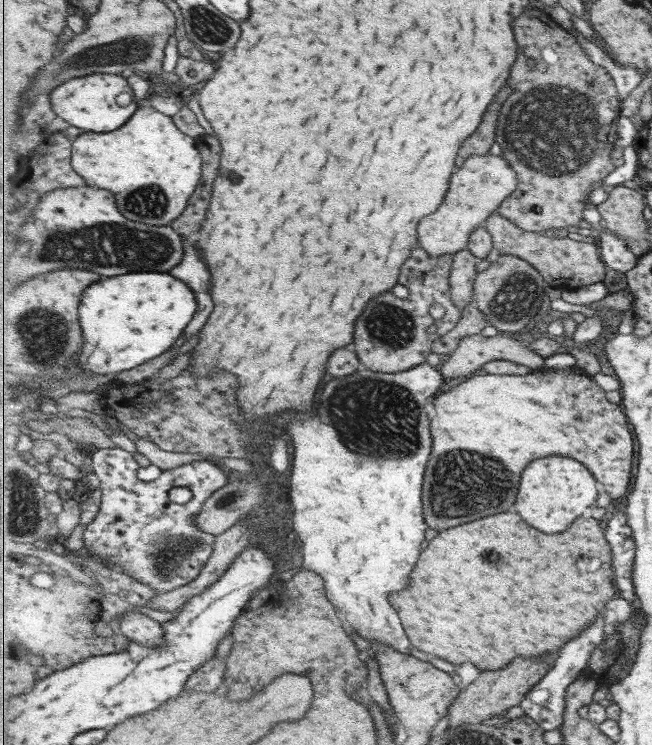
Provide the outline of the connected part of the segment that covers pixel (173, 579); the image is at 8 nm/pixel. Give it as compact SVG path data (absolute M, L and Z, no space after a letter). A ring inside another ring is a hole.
M115 447L111 449L98 449L91 458L93 471L99 479L101 490L101 504L96 517L86 526L83 532L85 546L83 553L90 556L92 561L107 563L107 566L117 567L121 571L133 573L135 578L143 581L157 593L175 590L178 586L185 586L191 580L195 580L209 562L216 548L216 535L207 534L197 526L197 516L206 501L217 493L220 488L229 484L231 475L223 466L217 466L210 460L189 462L185 466L163 469L160 476L145 482L137 478L139 462L135 460L133 453ZM175 486L185 486L191 490L193 498L184 504L176 504L169 500L169 490Z

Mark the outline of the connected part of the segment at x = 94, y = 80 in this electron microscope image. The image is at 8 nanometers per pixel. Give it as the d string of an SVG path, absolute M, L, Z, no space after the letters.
M105 73L69 80L51 94L50 102L57 116L61 116L63 120L67 120L77 128L91 132L113 132L121 128L141 105L141 102L135 98L129 82L123 76Z

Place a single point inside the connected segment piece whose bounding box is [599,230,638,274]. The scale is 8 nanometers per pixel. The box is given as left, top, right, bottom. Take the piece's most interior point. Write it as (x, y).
(617, 255)

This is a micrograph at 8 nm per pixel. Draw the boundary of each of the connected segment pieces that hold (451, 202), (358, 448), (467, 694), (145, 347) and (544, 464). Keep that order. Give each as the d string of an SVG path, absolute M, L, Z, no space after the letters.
M475 154L469 157L467 162L461 168L457 168L457 172L452 175L450 189L448 196L445 197L444 205L440 207L440 210L429 215L420 223L418 238L420 247L425 248L431 256L435 257L445 254L455 254L455 252L467 249L472 238L472 233L485 226L488 219L500 210L505 200L511 198L512 194L517 192L518 188L520 188L519 176L517 176L516 170L513 170L513 167L509 166L509 162L507 162L505 157L493 156L493 154Z
M426 362L400 374L375 372L373 376L373 370L361 368L351 376L329 380L321 392L315 414L299 418L299 436L295 422L291 420L287 424L294 446L290 477L294 508L292 528L302 542L302 562L299 569L290 568L273 574L269 584L285 582L302 569L319 573L324 578L327 597L345 614L345 619L359 636L367 641L381 641L409 655L409 647L413 646L387 596L409 584L409 574L423 550L427 522L423 516L421 494L433 444L431 418L425 412L425 402L439 392L444 381L445 376Z
M547 654L545 658L515 658L505 670L481 672L479 678L471 682L449 708L448 728L456 728L461 724L478 724L477 721L502 716L515 706L521 705L533 686L552 669L553 662L559 654Z
M137 272L137 274L123 274L123 276L117 276L117 278L107 278L107 280L101 280L93 286L89 286L89 290L85 290L85 298L81 302L81 326L85 330L85 350L83 350L83 356L80 356L78 362L78 371L79 375L82 373L88 377L98 374L117 374L121 370L129 370L129 368L135 368L155 356L161 356L163 352L167 352L179 338L181 334L185 332L185 328L189 326L189 322L193 320L193 316L197 314L197 298L195 298L195 292L189 288L189 284L181 282L179 278L167 274L167 272Z
M553 455L537 459L523 472L519 498L513 510L521 514L531 526L543 532L561 532L583 515L583 512L595 504L599 496L599 482L585 463L565 455Z

